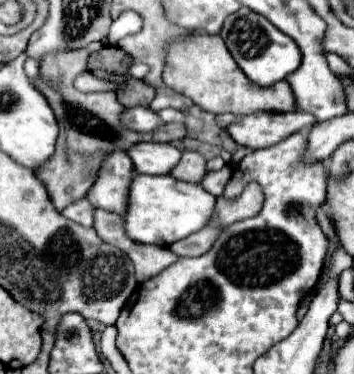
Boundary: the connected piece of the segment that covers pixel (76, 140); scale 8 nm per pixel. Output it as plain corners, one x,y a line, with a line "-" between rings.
92,42
86,48
80,50
56,50
46,54
40,60
40,72
32,80
32,84
42,92
42,96
48,100
52,106
56,120
60,124
60,136
56,142
56,152
48,162
40,164
34,170
34,176
46,186
48,198
52,206
62,212
66,206
72,202
80,200
86,190
94,184
96,172
102,164
102,158
110,150
128,150
132,144
142,142
138,140
136,134
144,132
132,132
132,130
122,130
120,128
120,114
124,110
122,104
118,104
114,92
90,92
84,94
74,88
74,78
76,74
86,70
86,60
90,52
102,48
100,42

